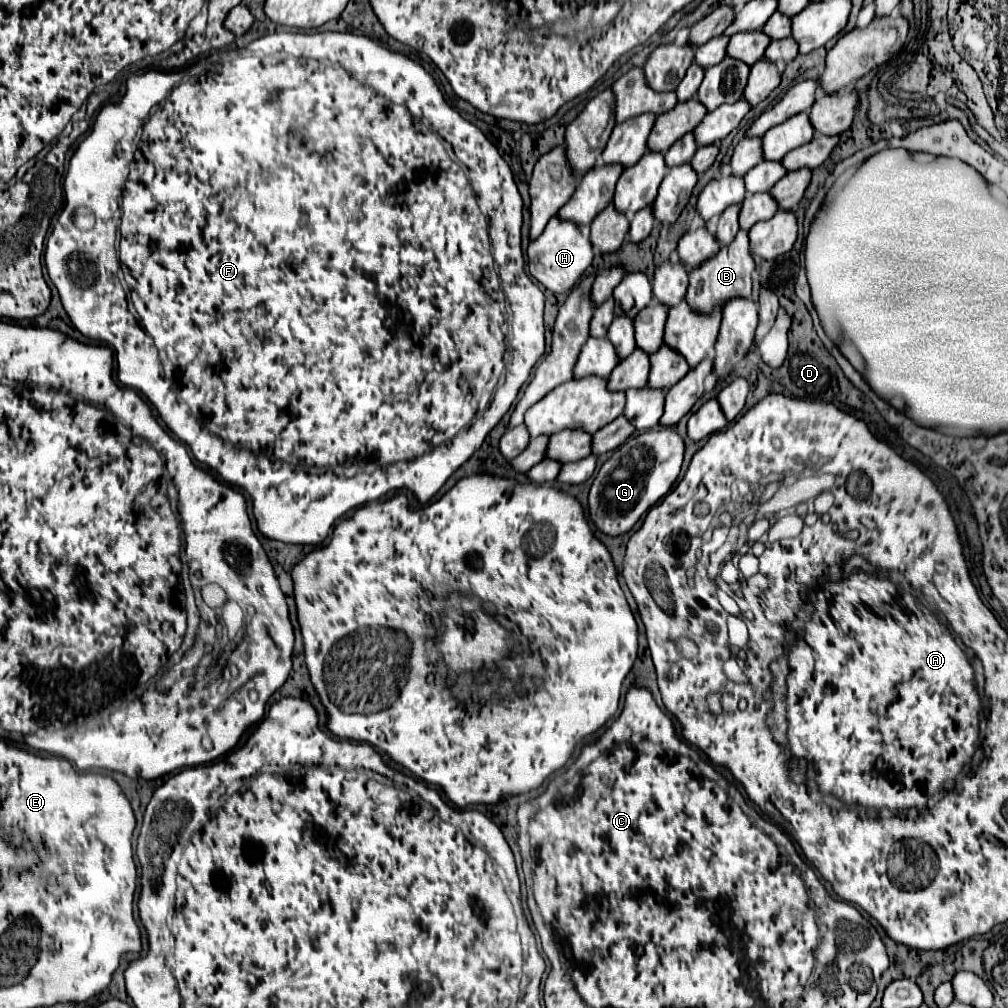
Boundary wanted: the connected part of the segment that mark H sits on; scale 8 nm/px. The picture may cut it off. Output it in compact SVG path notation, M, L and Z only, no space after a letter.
M553 217L539 239L529 243L527 249L529 257L529 271L531 275L549 291L553 293L569 293L573 285L579 281L579 277L585 273L585 269L593 261L593 247L589 243L589 233L585 229L577 227L575 223L565 223Z

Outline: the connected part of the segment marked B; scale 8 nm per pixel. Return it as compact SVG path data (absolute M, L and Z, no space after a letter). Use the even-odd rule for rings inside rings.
M739 231L737 239L733 239L729 247L721 247L721 251L709 263L705 263L705 267L689 273L689 289L685 299L695 313L707 315L715 307L723 307L729 299L751 297L751 273L755 269L755 263L747 239L747 231Z

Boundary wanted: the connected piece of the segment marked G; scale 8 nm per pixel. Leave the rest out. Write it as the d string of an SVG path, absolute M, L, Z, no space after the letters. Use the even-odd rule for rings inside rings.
M669 427L651 429L637 437L627 439L603 463L589 489L589 517L593 525L617 537L633 529L633 525L663 497L677 481L683 463L683 439Z

